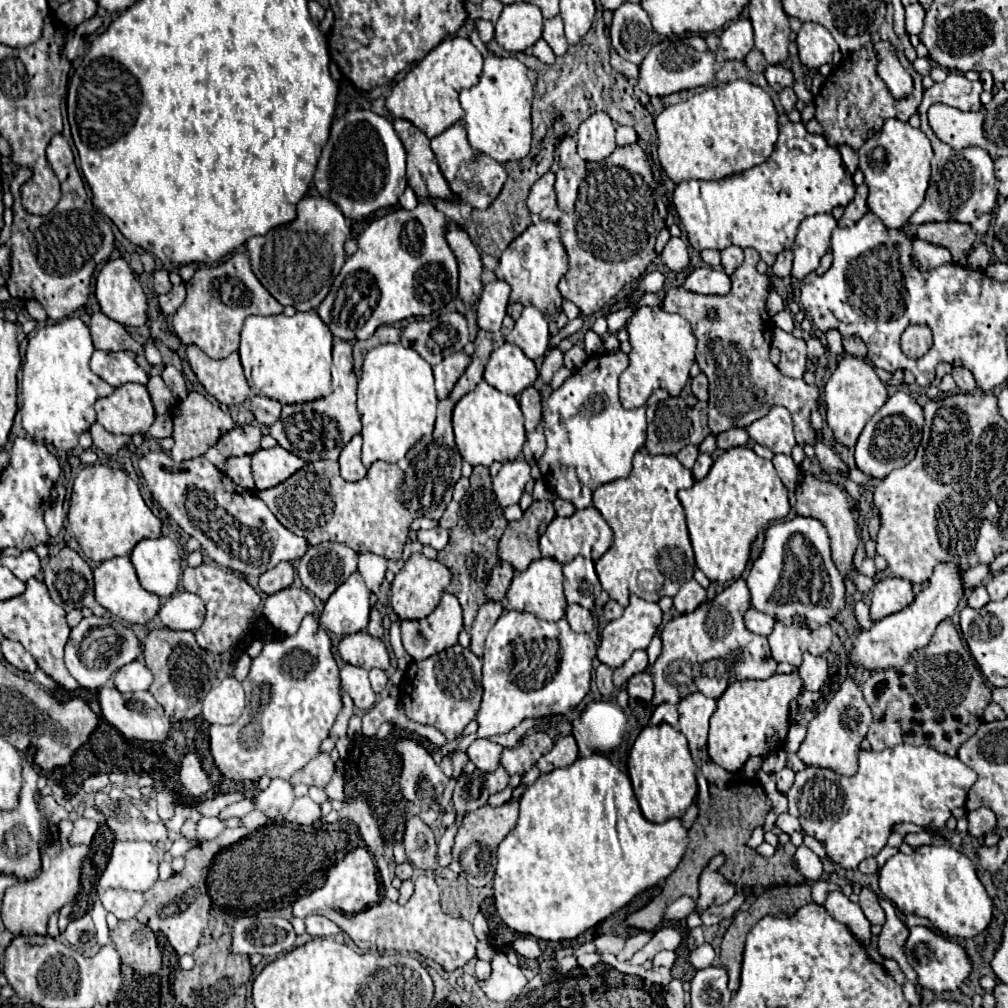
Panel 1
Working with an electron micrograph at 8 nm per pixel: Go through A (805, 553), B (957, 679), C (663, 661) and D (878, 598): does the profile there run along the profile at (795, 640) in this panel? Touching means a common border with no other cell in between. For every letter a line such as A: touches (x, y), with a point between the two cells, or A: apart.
A: touches (804, 624)
B: apart
C: touches (770, 650)
D: apart

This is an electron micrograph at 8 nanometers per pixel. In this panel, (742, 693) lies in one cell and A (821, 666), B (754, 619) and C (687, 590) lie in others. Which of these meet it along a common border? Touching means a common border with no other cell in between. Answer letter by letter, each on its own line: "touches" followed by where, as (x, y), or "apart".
A: touches (800, 678)
B: apart
C: apart

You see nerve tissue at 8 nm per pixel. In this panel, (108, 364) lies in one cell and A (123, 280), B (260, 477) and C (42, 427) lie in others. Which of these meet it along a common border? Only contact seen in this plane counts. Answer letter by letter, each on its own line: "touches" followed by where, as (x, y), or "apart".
A: apart
B: apart
C: touches (97, 374)

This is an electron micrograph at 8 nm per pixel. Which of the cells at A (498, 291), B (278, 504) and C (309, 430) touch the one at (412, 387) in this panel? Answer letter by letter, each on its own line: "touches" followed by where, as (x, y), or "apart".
A: apart
B: touches (432, 431)
C: touches (356, 405)

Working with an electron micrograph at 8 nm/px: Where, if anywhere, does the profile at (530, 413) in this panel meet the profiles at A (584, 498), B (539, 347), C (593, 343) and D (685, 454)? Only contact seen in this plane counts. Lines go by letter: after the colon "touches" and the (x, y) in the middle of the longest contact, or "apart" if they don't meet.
A: touches (541, 412)
B: apart
C: apart
D: apart

